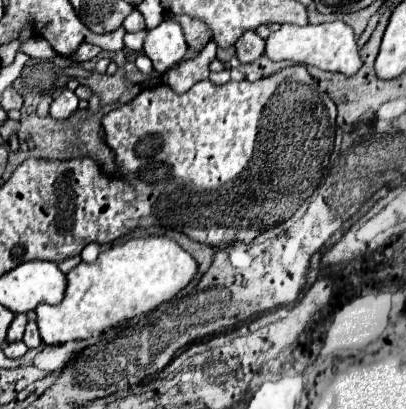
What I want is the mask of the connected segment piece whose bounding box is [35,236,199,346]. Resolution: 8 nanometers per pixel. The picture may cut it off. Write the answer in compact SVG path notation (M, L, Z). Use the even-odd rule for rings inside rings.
M151 236L151 238L131 238L123 244L115 244L99 254L99 258L93 264L81 262L67 274L67 292L65 300L57 306L39 304L37 306L37 326L43 344L55 346L69 340L81 340L91 338L95 334L101 334L105 328L117 326L123 320L135 318L139 314L155 310L159 304L171 300L177 292L181 292L197 274L199 266L191 254L187 254L175 240L165 236Z

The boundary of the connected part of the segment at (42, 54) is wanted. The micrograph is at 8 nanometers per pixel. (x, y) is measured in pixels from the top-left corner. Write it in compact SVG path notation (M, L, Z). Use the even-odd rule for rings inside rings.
M41 36L29 38L29 40L21 46L21 52L29 54L31 58L53 58L53 56L57 56L57 52L51 48L51 44L49 44L47 40L43 40Z

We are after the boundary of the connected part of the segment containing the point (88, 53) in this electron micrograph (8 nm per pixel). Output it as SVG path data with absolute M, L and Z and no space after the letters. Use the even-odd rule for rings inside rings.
M81 44L81 46L79 46L73 54L69 54L67 58L73 60L73 62L85 62L85 60L95 58L99 52L101 52L101 48L93 46L93 44Z

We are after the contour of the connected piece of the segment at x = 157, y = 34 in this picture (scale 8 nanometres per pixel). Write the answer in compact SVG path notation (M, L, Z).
M165 18L157 28L147 32L143 52L151 58L153 68L161 74L179 64L187 52L187 42L183 38L181 26Z

